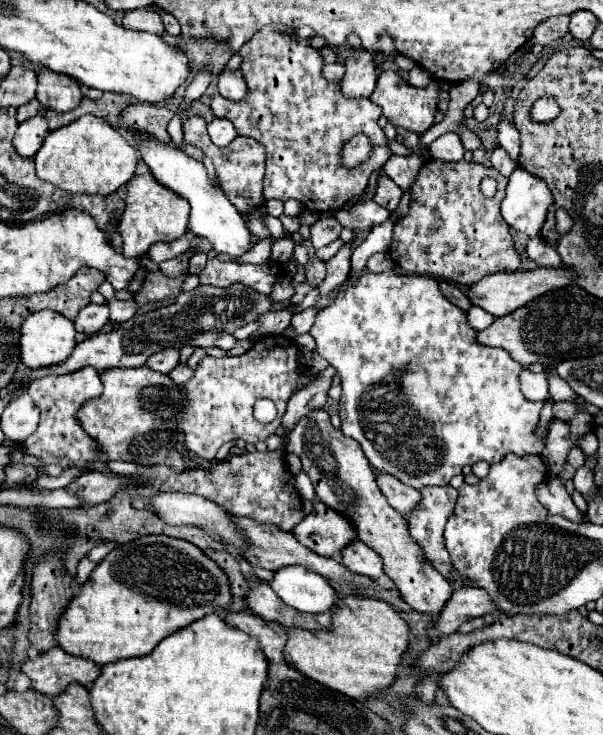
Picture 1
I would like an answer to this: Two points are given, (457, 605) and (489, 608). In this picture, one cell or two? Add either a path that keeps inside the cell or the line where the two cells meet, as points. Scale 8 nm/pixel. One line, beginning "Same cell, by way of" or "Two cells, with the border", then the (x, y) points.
Same cell, by way of (480, 609)

